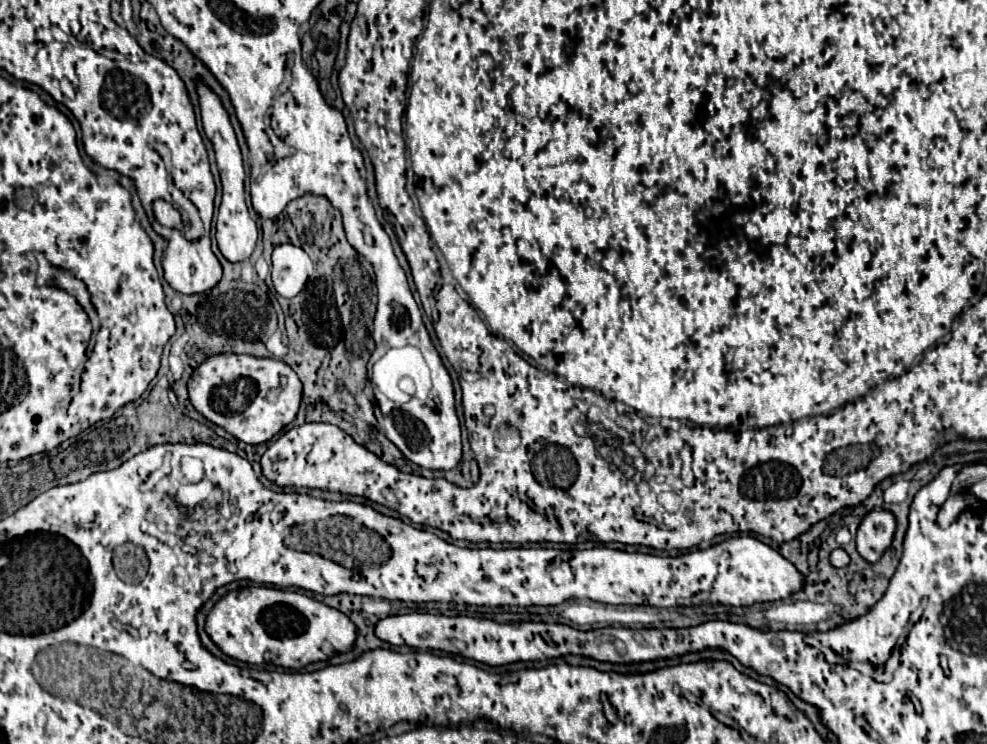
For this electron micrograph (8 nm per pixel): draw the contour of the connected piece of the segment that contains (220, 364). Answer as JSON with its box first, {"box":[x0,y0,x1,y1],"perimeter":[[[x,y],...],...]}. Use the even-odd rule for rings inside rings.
{"box":[189,354,301,444],"perimeter":[[[239,354],[209,356],[189,378],[189,400],[197,412],[209,422],[225,428],[245,444],[261,444],[271,440],[297,416],[301,404],[301,380],[283,360],[255,358]],[[279,388],[275,402],[267,400],[267,392]]]}

